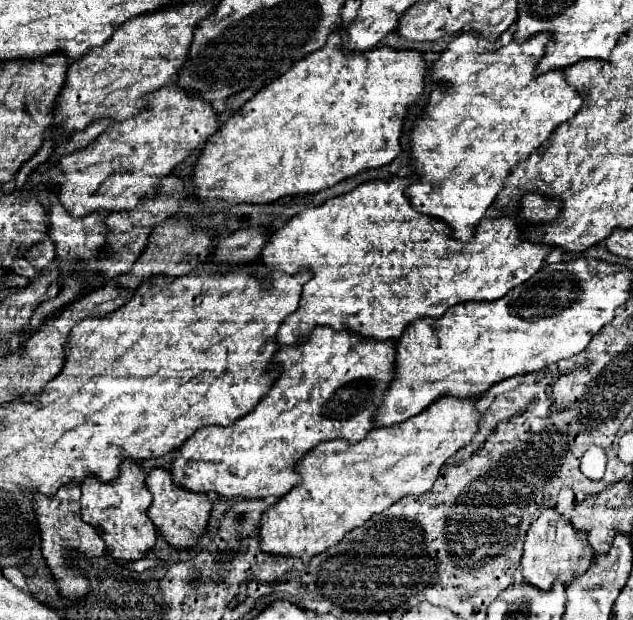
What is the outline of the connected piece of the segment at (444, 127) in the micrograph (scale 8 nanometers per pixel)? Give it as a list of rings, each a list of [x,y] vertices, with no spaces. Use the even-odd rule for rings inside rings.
[[[466,31],[444,49],[432,69],[428,107],[412,131],[412,161],[420,163],[414,171],[432,183],[432,191],[416,197],[414,209],[446,221],[452,227],[454,237],[462,241],[470,241],[474,237],[476,225],[482,221],[496,195],[504,189],[504,179],[508,177],[512,165],[530,157],[530,153],[534,153],[560,123],[574,117],[574,113],[582,107],[582,95],[566,85],[562,69],[554,69],[538,77],[534,75],[548,41],[550,33],[538,33],[524,43],[512,39],[508,45],[490,53],[480,47],[474,31]]]

